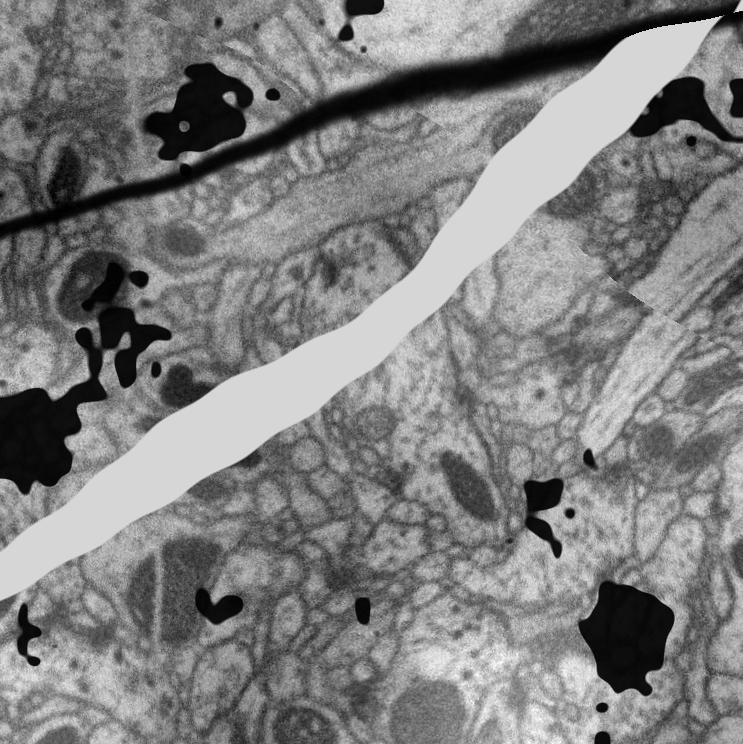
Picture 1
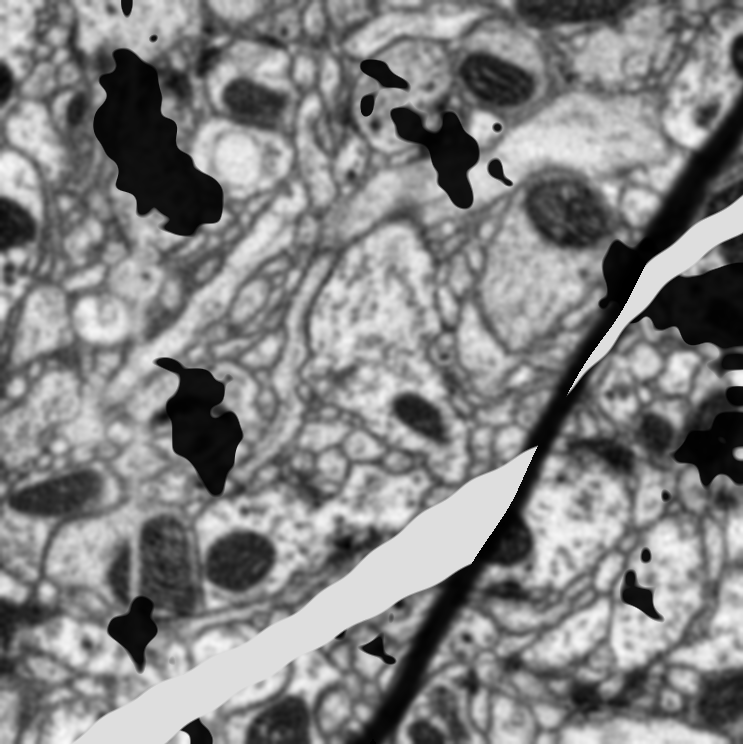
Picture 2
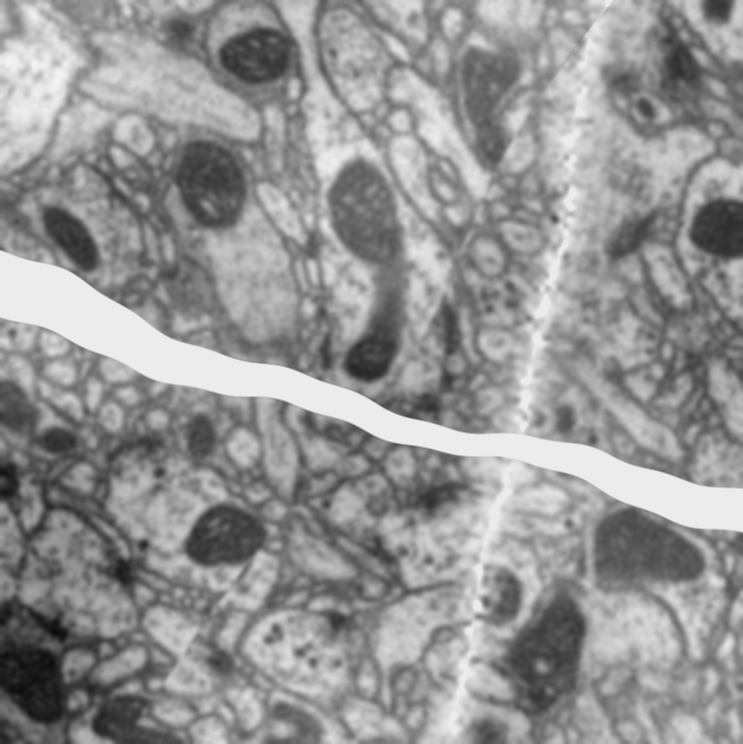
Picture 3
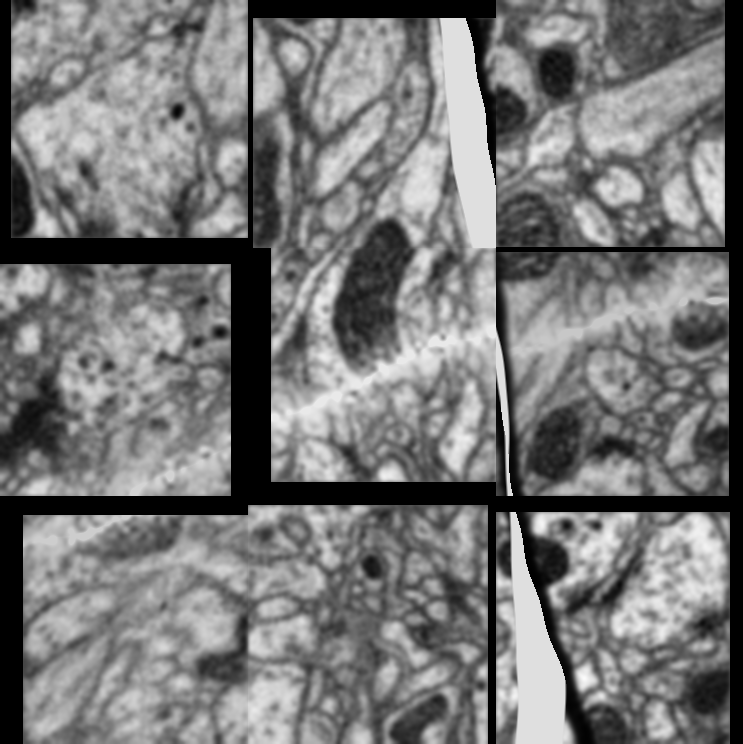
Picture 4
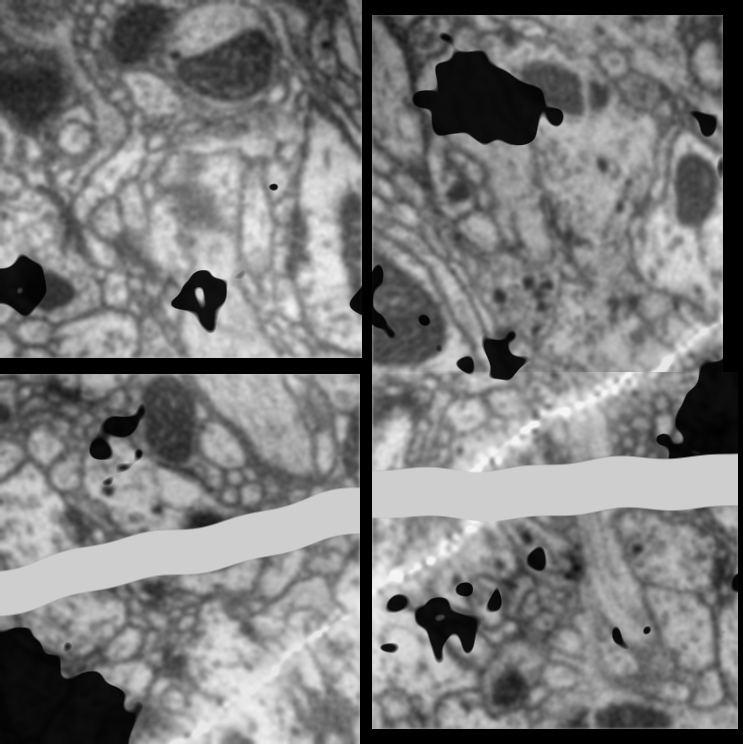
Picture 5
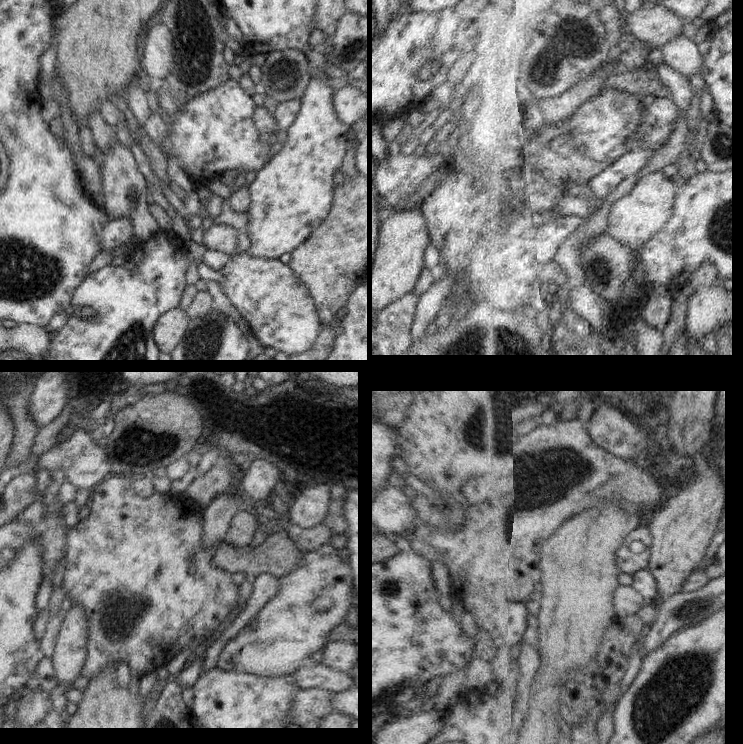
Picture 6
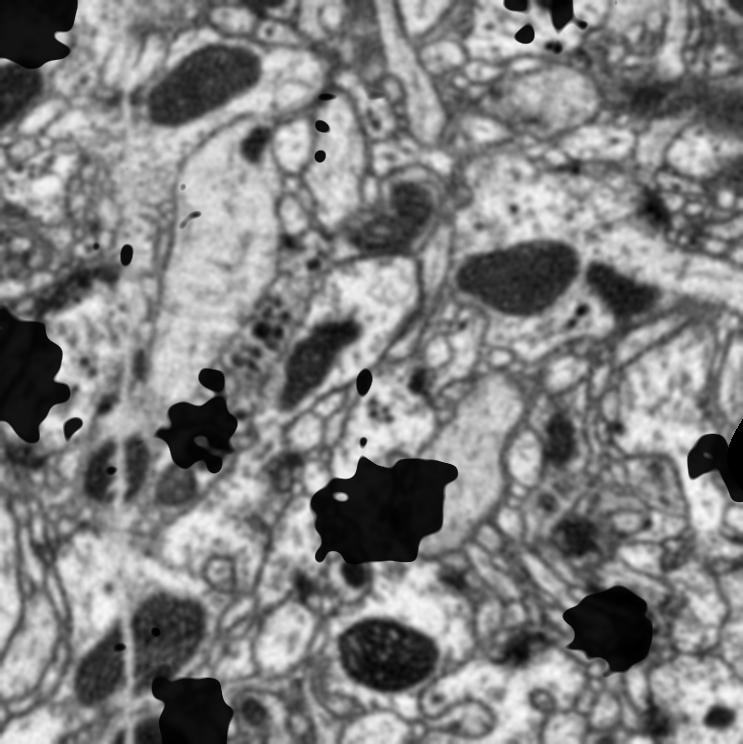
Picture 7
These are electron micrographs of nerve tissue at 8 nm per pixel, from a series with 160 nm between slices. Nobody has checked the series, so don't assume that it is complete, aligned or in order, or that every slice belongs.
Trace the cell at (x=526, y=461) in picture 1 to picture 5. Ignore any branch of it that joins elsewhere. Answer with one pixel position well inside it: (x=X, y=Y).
(x=220, y=445)

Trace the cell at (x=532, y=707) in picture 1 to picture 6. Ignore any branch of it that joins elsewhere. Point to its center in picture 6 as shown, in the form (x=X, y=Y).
(x=170, y=331)

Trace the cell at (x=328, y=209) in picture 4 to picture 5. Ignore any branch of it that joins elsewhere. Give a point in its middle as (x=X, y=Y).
(x=377, y=161)

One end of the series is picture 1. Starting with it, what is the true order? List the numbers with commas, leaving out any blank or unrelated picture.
1, 2, 3, 4, 5, 6, 7

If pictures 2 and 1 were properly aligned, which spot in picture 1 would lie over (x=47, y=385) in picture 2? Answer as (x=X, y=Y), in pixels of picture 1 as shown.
(x=40, y=349)

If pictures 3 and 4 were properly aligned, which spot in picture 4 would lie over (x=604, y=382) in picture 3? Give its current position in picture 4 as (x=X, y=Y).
(x=118, y=407)

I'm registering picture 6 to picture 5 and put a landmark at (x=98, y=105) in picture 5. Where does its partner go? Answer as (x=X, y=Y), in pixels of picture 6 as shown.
(x=233, y=460)

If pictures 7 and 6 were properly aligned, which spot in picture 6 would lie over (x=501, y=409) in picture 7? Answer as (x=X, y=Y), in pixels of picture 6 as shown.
(x=143, y=0)

